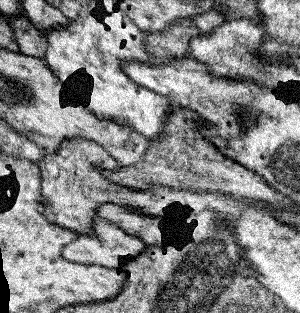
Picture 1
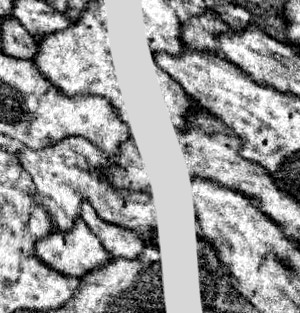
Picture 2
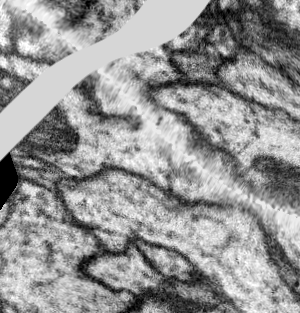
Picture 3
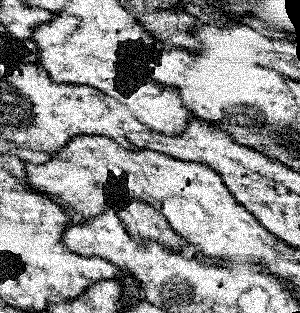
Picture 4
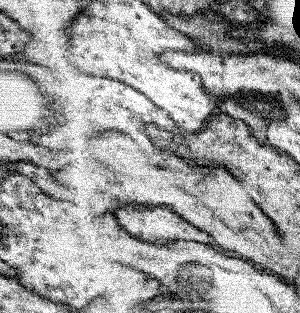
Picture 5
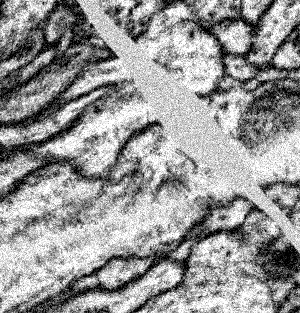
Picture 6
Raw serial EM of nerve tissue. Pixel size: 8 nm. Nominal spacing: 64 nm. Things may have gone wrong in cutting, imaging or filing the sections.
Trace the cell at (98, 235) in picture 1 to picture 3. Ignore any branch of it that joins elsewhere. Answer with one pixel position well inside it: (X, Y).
(132, 272)

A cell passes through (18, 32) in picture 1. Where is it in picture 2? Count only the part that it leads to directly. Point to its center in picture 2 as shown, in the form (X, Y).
(18, 43)

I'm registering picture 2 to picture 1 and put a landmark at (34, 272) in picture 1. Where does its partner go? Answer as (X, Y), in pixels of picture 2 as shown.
(0, 266)

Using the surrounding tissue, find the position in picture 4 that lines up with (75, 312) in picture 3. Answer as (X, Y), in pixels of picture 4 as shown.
(54, 285)

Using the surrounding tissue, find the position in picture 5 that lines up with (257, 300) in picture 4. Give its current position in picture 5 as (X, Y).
(265, 303)

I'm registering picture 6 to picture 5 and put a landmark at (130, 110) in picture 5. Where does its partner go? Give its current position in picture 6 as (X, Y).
(160, 148)

